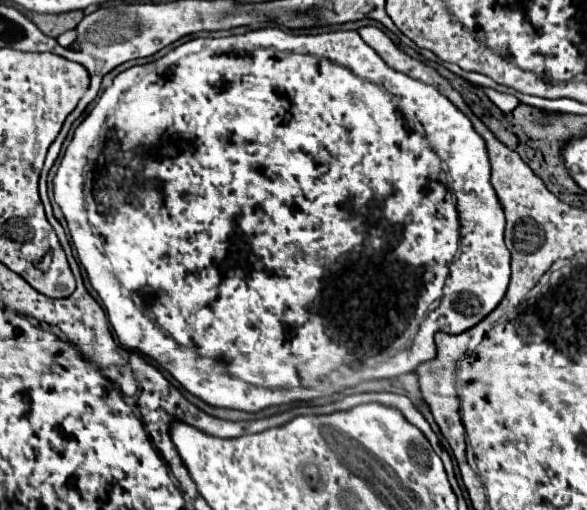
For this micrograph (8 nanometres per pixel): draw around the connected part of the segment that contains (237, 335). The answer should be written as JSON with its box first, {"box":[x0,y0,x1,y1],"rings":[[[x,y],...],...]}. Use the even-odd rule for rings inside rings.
{"box":[54,29,510,413],"rings":[[[258,29],[258,31],[248,31],[244,35],[232,35],[232,37],[198,37],[198,39],[190,39],[186,43],[182,43],[180,47],[168,51],[162,59],[158,61],[152,61],[152,63],[146,63],[146,65],[136,65],[124,73],[120,73],[114,83],[102,93],[102,97],[98,99],[98,103],[94,105],[94,109],[88,113],[88,117],[76,127],[70,145],[66,147],[66,153],[60,161],[60,167],[58,167],[58,173],[54,177],[54,201],[58,203],[58,207],[62,209],[64,213],[64,219],[68,223],[68,231],[70,231],[70,237],[72,237],[72,243],[76,247],[76,253],[78,253],[78,259],[82,263],[82,267],[86,269],[88,273],[88,279],[90,279],[90,285],[94,287],[94,291],[98,293],[98,297],[102,299],[102,305],[108,313],[108,319],[122,343],[122,347],[130,349],[130,351],[136,351],[140,355],[146,355],[150,357],[152,361],[156,361],[160,367],[164,367],[188,393],[192,393],[194,397],[202,399],[204,403],[212,405],[212,407],[224,407],[224,409],[238,409],[238,411],[246,411],[246,413],[258,413],[266,407],[278,407],[278,405],[286,405],[286,403],[296,403],[296,401],[314,401],[314,399],[328,397],[332,393],[340,392],[344,395],[357,394],[352,391],[354,387],[362,385],[362,383],[368,383],[368,381],[382,381],[382,379],[388,379],[388,377],[396,377],[396,375],[402,375],[402,373],[412,373],[420,363],[424,361],[430,361],[434,359],[434,335],[438,331],[442,333],[450,333],[450,335],[456,335],[456,333],[464,333],[468,329],[472,329],[474,325],[478,325],[486,315],[490,315],[498,303],[502,301],[506,289],[508,289],[508,281],[510,281],[510,253],[504,245],[504,211],[502,211],[502,205],[494,193],[494,187],[490,185],[490,159],[488,159],[488,151],[486,151],[486,145],[484,145],[484,139],[474,131],[470,119],[460,111],[456,109],[438,89],[434,89],[432,85],[424,85],[404,73],[398,73],[394,71],[392,67],[388,67],[382,57],[370,49],[362,37],[358,35],[358,31],[330,31],[330,33],[322,33],[322,35],[298,35],[298,33],[288,33],[284,29]],[[442,161],[448,165],[448,171],[450,171],[450,177],[453,182],[451,184],[451,190],[454,195],[450,195],[450,189],[446,187],[446,183],[442,183]],[[306,295],[310,295],[310,319],[306,319],[306,307],[302,307],[302,299],[306,299]],[[342,303],[352,303],[350,305],[350,313],[356,311],[356,315],[346,315],[346,317],[334,317],[332,321],[328,321],[328,315],[320,315],[320,311],[344,311],[348,305],[342,305]],[[342,381],[346,381],[346,387],[342,387],[342,391],[335,391],[328,385],[330,383],[336,383],[338,385],[344,385]]]}

